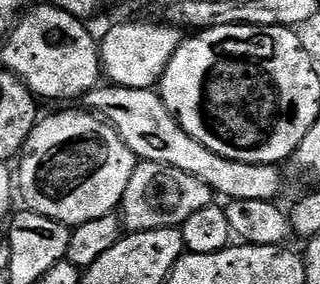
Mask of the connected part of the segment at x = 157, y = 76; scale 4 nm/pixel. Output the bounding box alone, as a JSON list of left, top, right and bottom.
[99,21,183,89]

